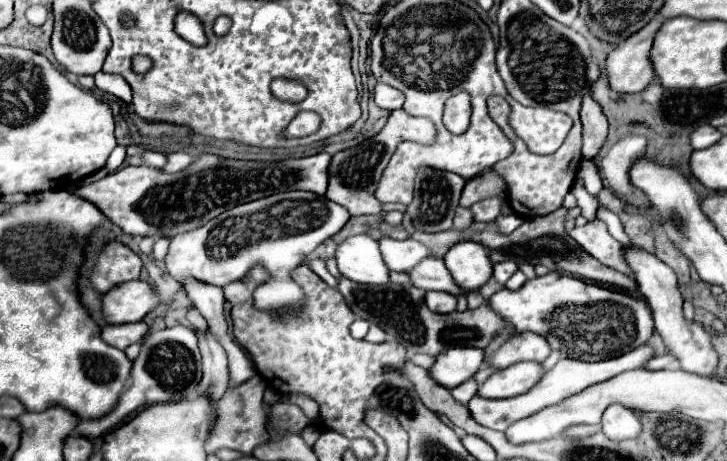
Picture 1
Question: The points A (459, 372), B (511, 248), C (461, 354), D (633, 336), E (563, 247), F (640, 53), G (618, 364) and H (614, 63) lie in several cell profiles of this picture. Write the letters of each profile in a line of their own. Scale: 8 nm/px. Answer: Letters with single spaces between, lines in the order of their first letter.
A C
B E
D
F H
G

